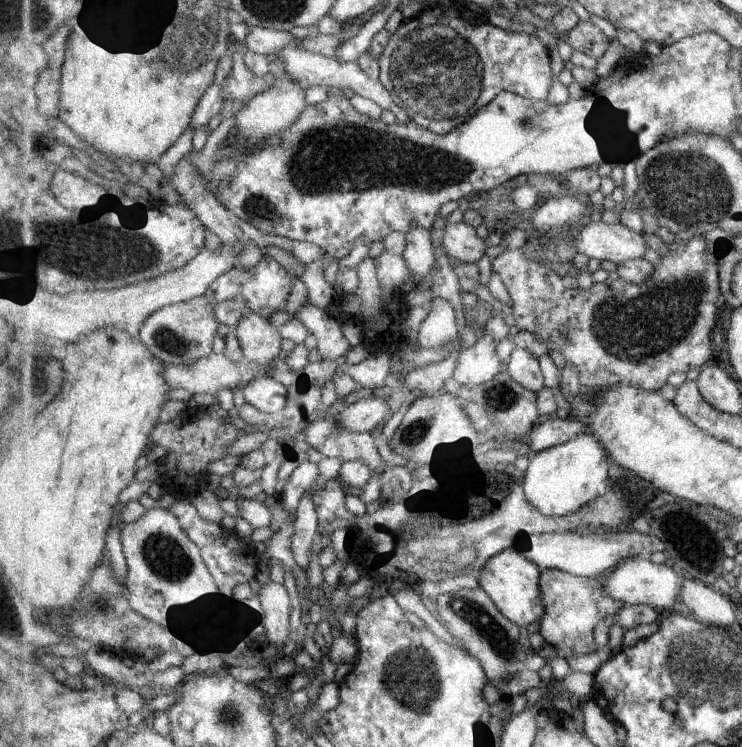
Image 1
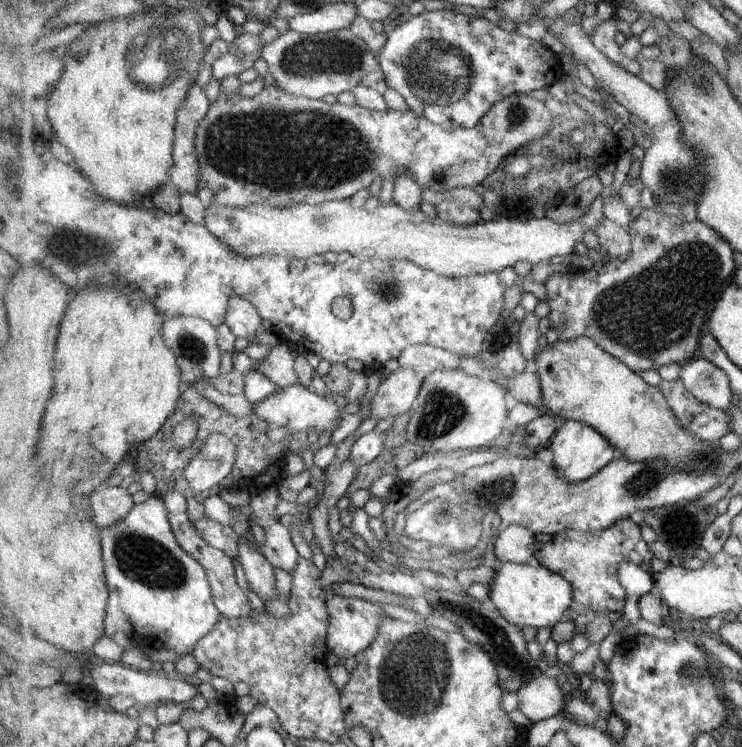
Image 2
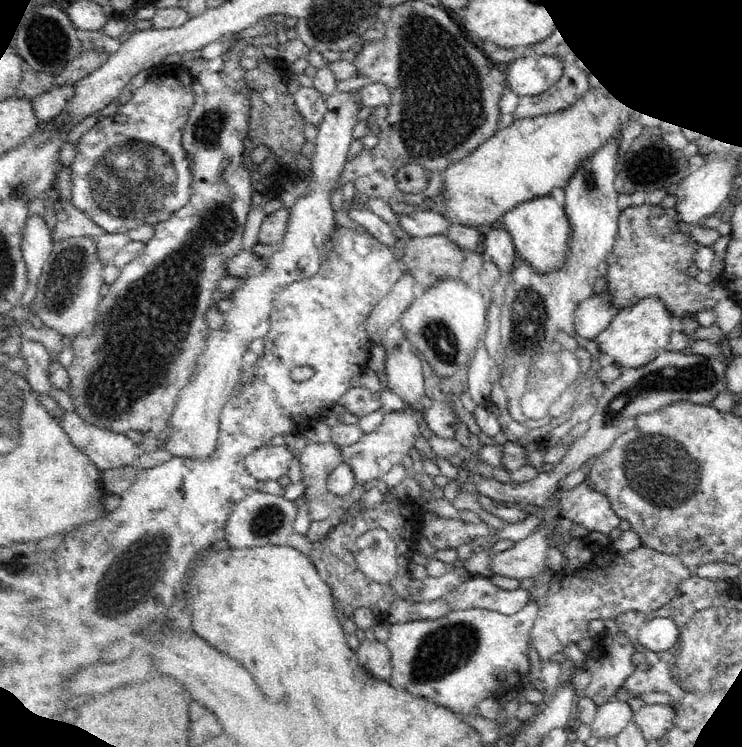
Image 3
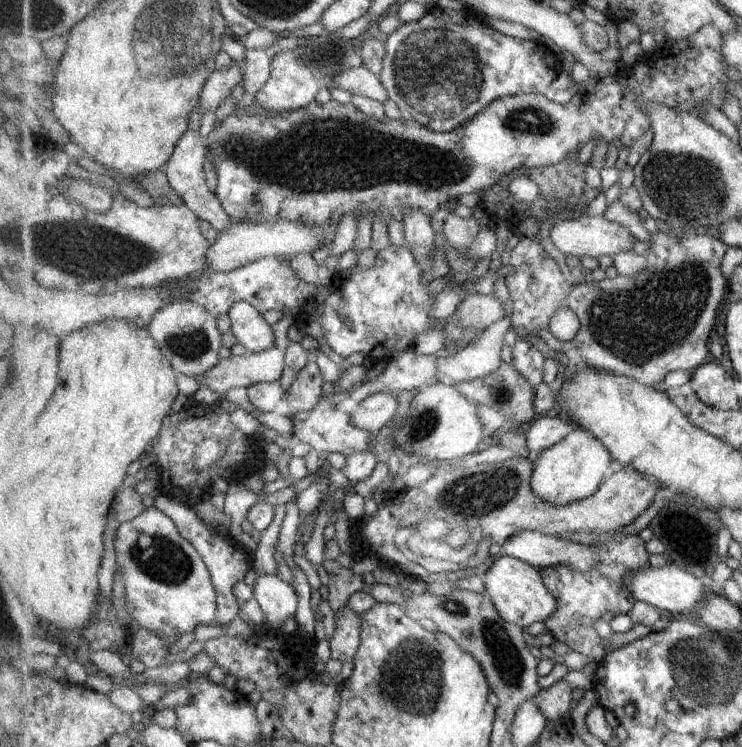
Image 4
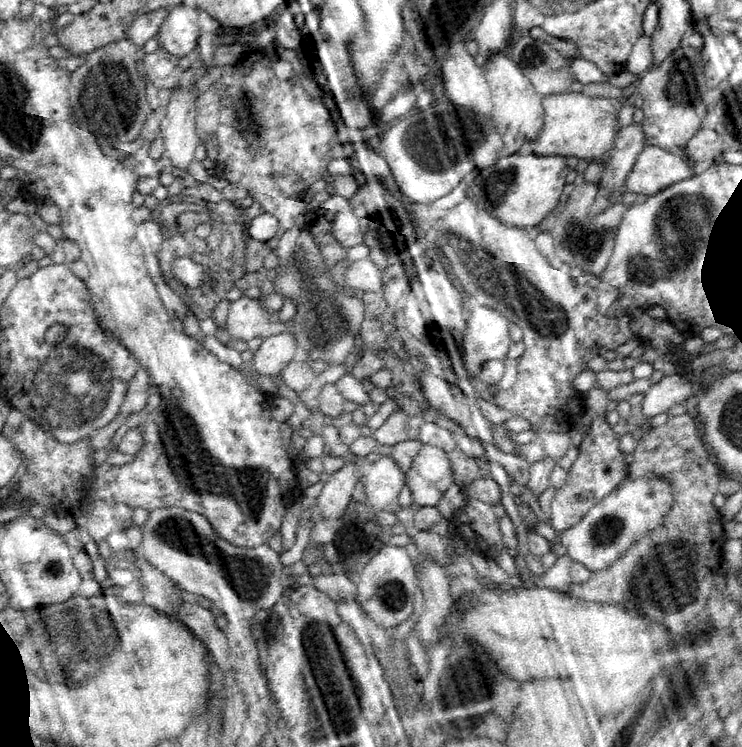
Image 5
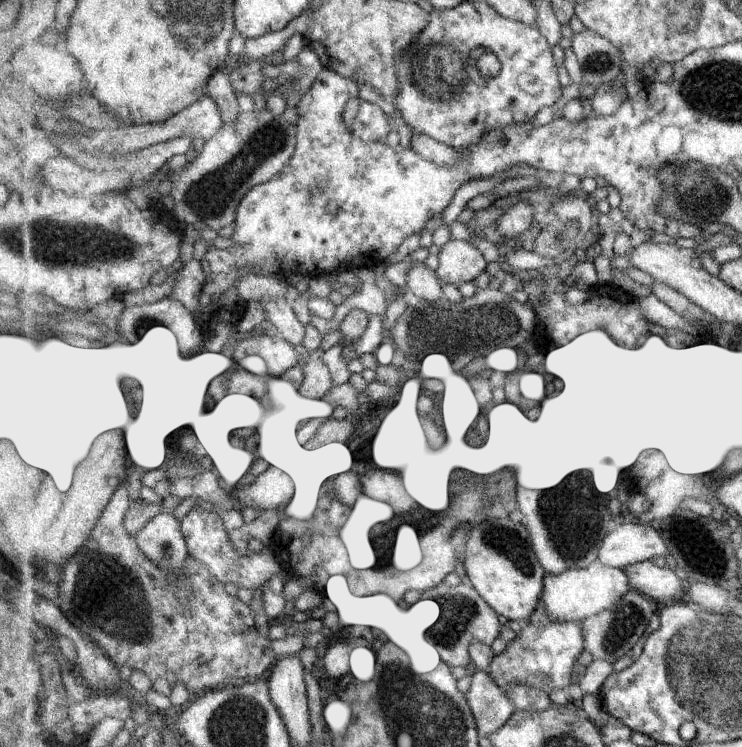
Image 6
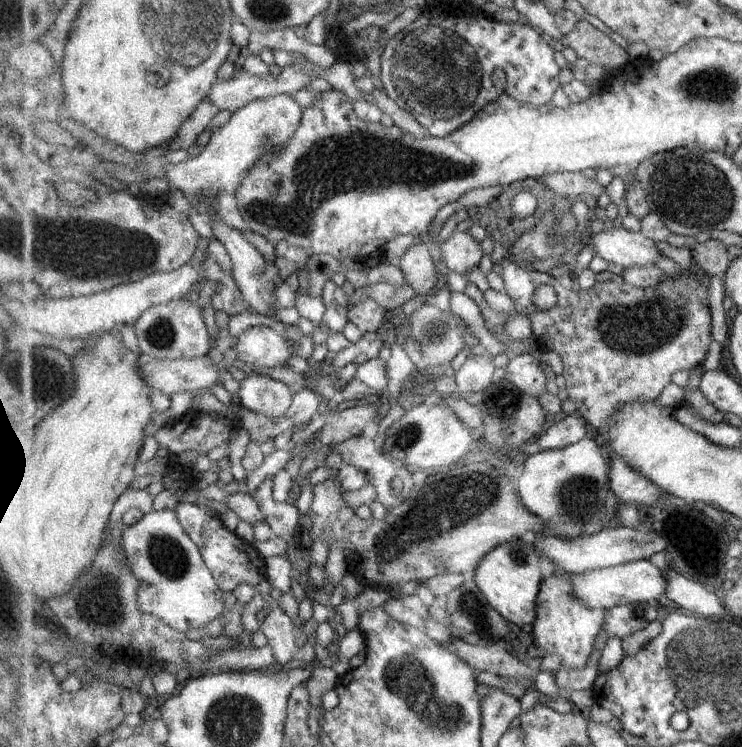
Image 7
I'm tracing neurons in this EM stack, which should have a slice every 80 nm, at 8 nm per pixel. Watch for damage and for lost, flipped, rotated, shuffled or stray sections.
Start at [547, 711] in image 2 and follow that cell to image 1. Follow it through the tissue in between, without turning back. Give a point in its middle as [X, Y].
[519, 738]

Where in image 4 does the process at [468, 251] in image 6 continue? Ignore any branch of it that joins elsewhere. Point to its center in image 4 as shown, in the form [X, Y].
[459, 232]

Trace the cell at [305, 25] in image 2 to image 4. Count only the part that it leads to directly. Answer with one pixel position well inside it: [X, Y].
[349, 10]

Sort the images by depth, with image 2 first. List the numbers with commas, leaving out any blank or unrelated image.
2, 3, 4, 1, 7, 5, 6

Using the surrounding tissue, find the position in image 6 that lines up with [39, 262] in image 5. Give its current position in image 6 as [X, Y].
[566, 71]

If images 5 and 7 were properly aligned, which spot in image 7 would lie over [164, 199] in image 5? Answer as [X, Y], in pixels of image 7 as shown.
[596, 207]

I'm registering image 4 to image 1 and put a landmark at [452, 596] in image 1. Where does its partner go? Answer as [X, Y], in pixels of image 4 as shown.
[452, 596]

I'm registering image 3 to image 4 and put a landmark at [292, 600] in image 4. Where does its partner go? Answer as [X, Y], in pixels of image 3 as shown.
[538, 545]

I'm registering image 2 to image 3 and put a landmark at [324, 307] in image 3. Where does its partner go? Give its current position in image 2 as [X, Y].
[410, 302]

